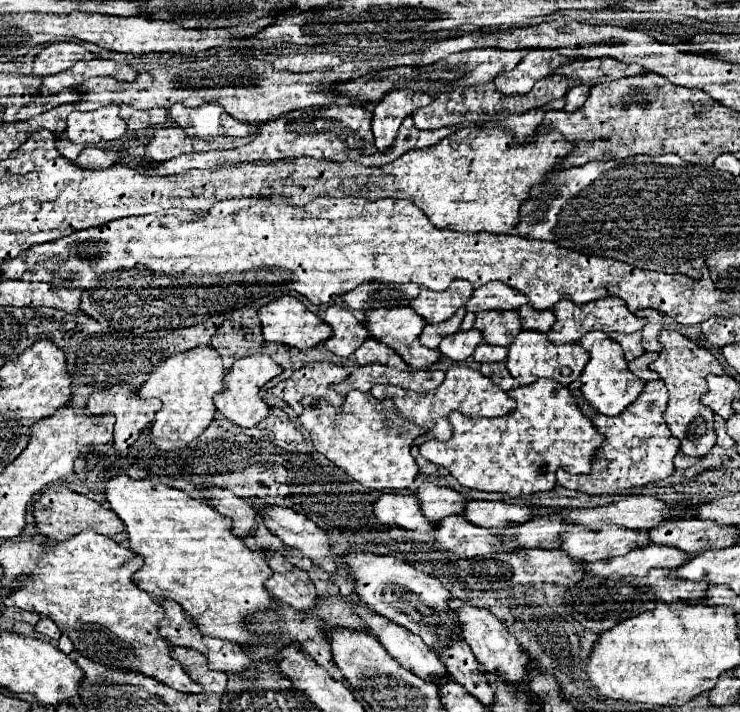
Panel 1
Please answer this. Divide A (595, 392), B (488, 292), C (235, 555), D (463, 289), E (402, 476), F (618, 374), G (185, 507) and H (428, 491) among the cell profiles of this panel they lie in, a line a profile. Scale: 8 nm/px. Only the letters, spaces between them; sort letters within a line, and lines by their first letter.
A F
B
C G
D
E
H

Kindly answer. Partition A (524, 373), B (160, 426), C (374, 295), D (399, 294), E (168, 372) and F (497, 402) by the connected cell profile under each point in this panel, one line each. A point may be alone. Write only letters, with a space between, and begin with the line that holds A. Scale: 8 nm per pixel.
A
B E
C D
F

